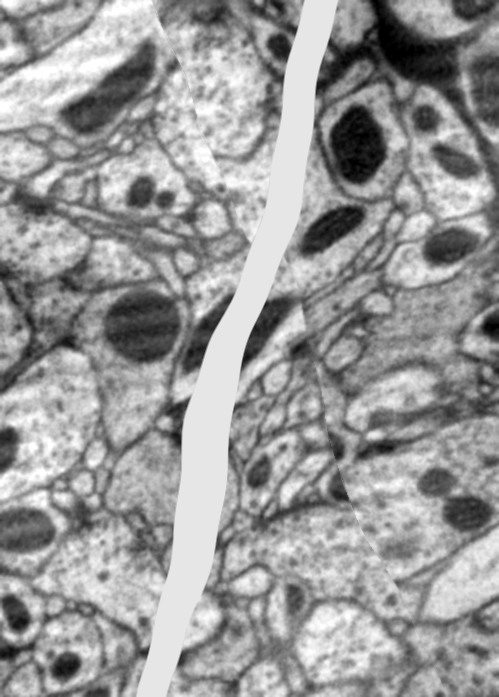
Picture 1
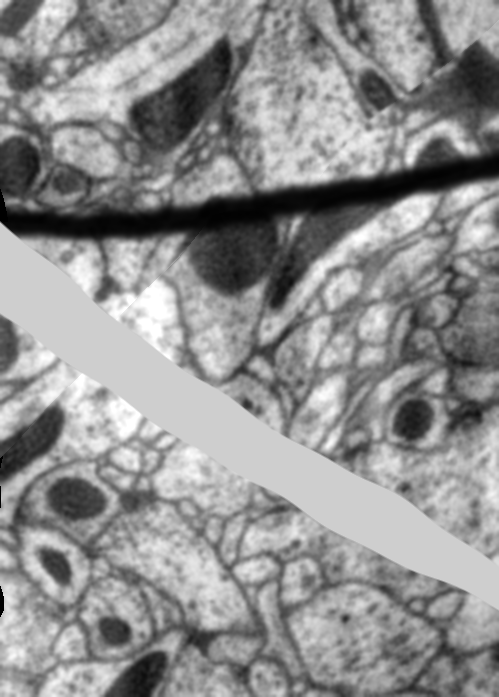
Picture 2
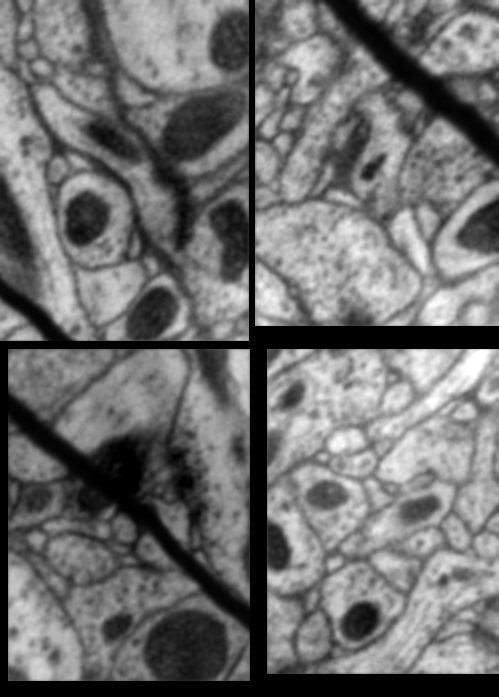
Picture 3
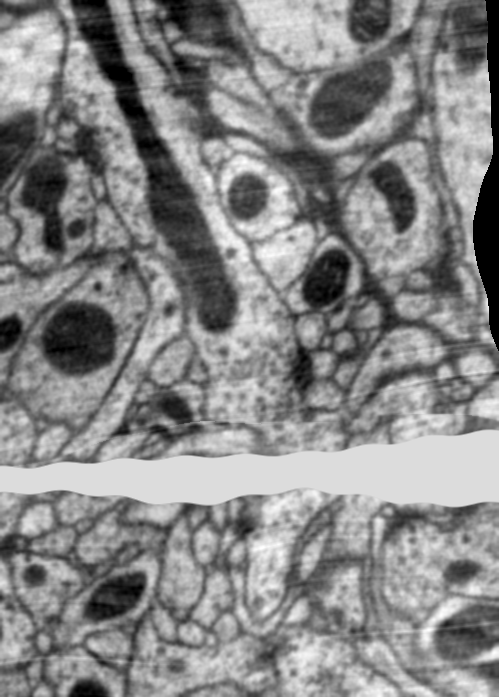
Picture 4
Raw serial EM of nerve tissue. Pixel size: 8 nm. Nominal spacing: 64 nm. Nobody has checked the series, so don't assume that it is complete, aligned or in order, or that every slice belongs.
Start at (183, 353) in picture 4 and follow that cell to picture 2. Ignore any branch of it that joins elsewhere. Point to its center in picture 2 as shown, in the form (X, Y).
(345, 287)

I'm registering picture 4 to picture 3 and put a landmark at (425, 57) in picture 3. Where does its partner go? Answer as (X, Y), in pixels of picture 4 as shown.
(365, 368)

